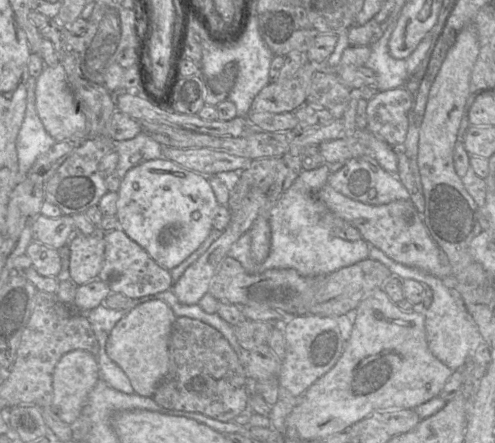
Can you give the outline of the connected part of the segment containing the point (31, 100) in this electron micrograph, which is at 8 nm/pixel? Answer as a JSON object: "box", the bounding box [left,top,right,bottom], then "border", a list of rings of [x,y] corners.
{"box":[16,77,56,182],"border":[[[36,77],[27,80],[27,105],[25,116],[16,139],[16,150],[20,172],[20,182],[36,158],[48,151],[56,141],[45,130],[36,111]]]}

